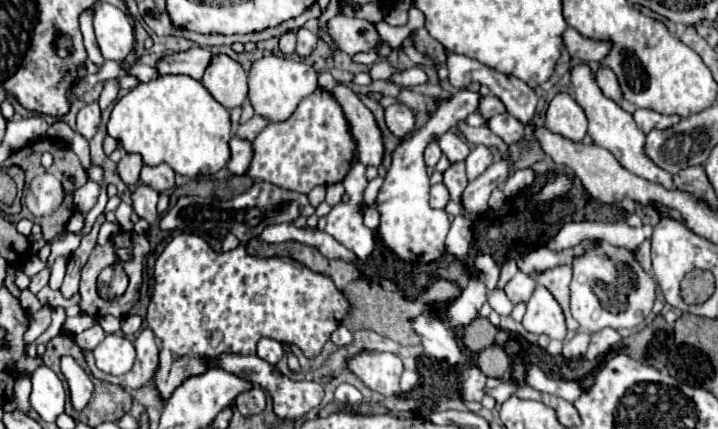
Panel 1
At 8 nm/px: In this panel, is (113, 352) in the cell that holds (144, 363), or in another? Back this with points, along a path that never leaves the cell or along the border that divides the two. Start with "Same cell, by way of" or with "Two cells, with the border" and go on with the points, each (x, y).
Two cells, with the border (92, 351), (94, 361), (99, 370), (107, 374), (120, 376), (129, 372), (133, 367), (136, 358), (134, 342)

